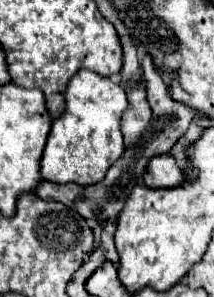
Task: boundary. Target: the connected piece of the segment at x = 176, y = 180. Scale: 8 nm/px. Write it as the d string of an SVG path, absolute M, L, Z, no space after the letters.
M170 154L154 156L144 172L148 188L178 188L184 184L184 174Z

